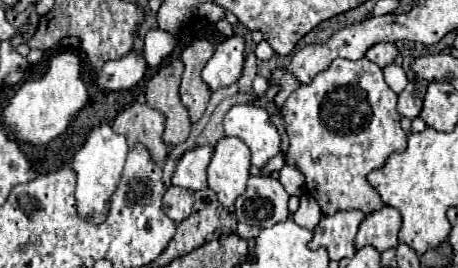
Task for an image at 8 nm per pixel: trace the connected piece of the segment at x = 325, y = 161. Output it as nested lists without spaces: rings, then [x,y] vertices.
[[[337,57],[327,71],[315,75],[311,85],[299,85],[285,105],[281,115],[285,121],[285,131],[289,135],[287,165],[297,167],[305,175],[307,195],[311,195],[325,215],[333,215],[343,209],[359,209],[363,213],[373,213],[383,207],[379,193],[365,181],[365,175],[373,169],[383,167],[387,157],[395,151],[407,149],[407,135],[399,125],[399,115],[395,111],[397,93],[385,83],[383,71],[379,65],[367,61],[349,61]]]

